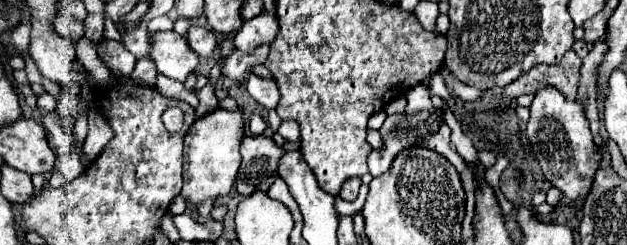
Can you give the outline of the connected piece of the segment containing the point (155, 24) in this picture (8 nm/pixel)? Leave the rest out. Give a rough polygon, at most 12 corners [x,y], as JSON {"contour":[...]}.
{"contour":[[167,16],[154,18],[148,24],[149,49],[153,35],[162,30],[172,30],[173,22]]}

